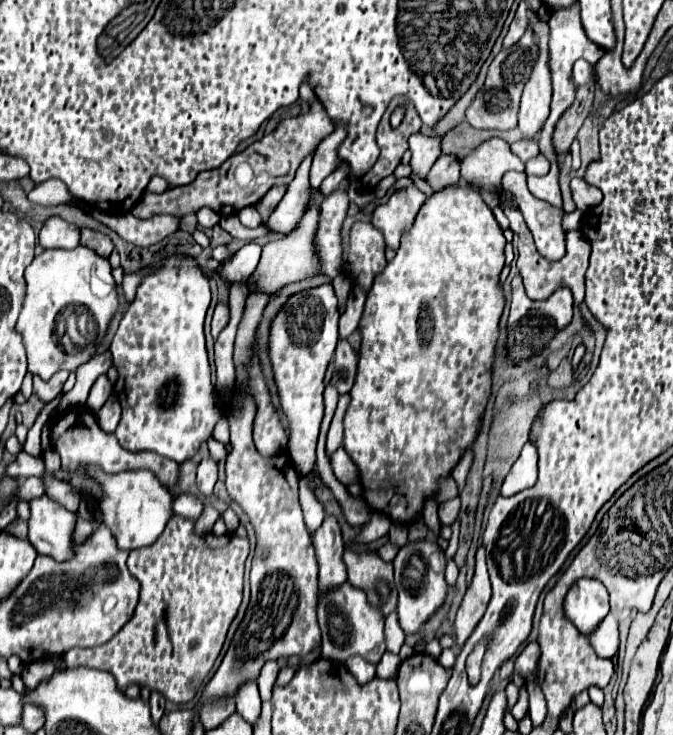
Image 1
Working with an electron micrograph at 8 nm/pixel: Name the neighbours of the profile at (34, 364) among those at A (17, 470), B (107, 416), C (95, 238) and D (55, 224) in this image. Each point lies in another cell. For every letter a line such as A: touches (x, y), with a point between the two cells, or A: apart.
A: apart
B: apart
C: touches (95, 251)
D: touches (62, 248)

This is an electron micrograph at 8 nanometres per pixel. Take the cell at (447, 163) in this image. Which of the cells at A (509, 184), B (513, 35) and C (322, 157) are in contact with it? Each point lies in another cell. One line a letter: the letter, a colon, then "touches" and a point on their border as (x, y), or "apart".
A: apart
B: apart
C: apart

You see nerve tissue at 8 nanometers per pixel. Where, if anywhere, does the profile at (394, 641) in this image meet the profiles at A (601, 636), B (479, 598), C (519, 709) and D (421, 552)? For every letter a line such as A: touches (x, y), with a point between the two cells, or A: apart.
A: apart
B: apart
C: apart
D: touches (399, 623)

